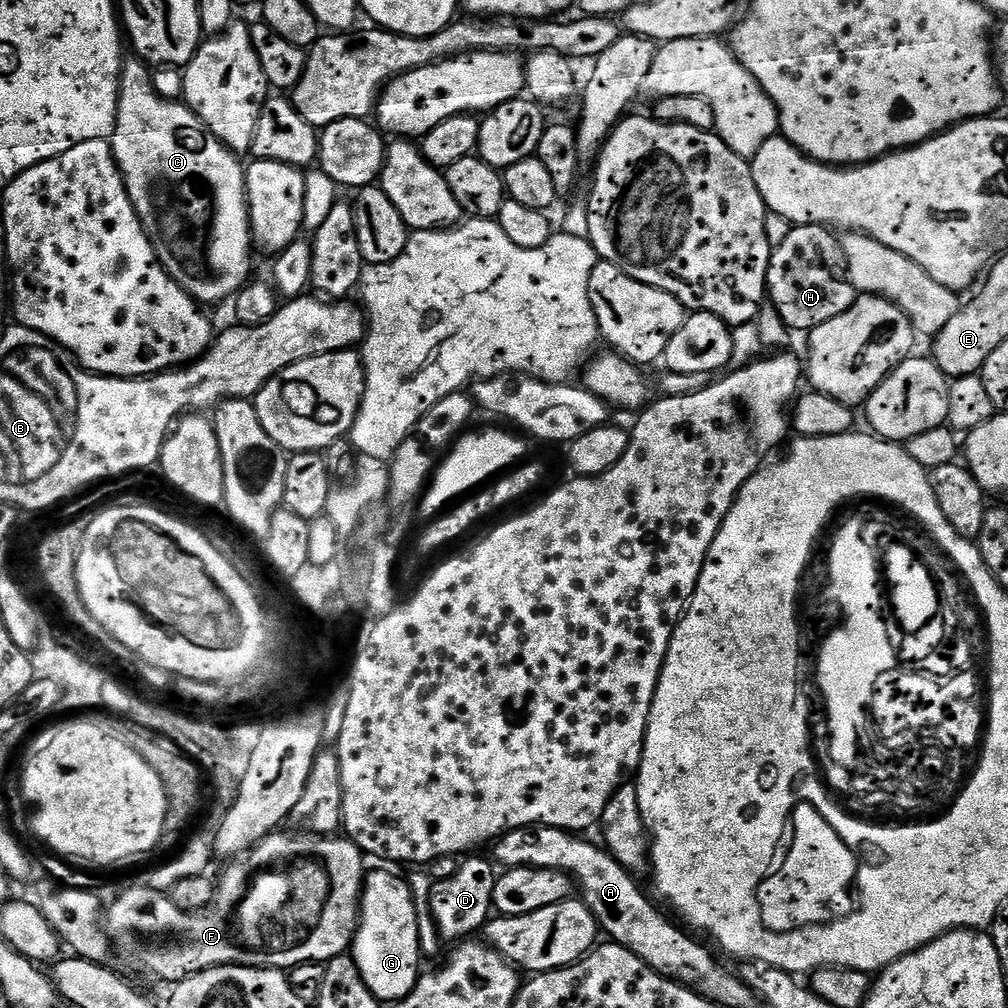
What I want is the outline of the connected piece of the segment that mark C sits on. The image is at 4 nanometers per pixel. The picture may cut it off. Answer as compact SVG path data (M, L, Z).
M139 58L125 59L124 67L120 69L116 129L110 143L130 194L130 202L154 246L161 266L197 302L216 304L227 296L228 299L235 297L253 279L254 241L244 185L245 165L240 164L241 157L214 138L214 134L208 132L187 104L163 100L154 90L149 65Z

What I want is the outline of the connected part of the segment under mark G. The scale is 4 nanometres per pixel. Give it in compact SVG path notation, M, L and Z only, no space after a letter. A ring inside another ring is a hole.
M386 870L369 871L361 893L361 916L353 935L352 957L362 974L363 981L381 1003L395 1004L412 992L422 972L420 960L420 931L418 930L416 902L405 877Z

